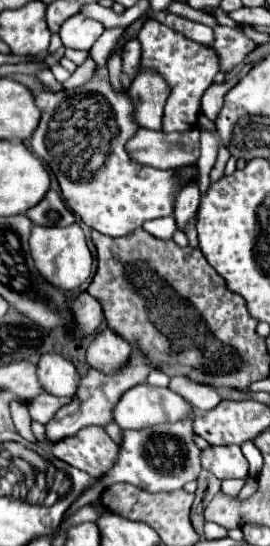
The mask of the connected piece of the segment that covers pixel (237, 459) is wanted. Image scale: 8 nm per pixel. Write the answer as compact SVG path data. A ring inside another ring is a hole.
M209 446L201 454L201 466L209 472L213 472L219 480L225 478L243 478L247 476L249 464L245 456L241 454L241 448L231 446Z

